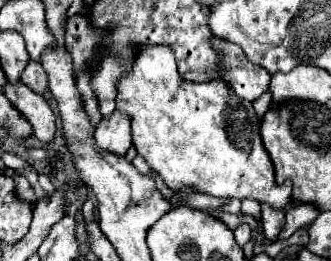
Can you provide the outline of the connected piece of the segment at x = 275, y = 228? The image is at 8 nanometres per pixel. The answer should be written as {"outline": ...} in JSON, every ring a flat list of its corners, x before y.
{"outline":[[262,202,260,208,262,208,262,224,264,224,266,238,276,238,284,226,284,210,266,206,266,202]]}

